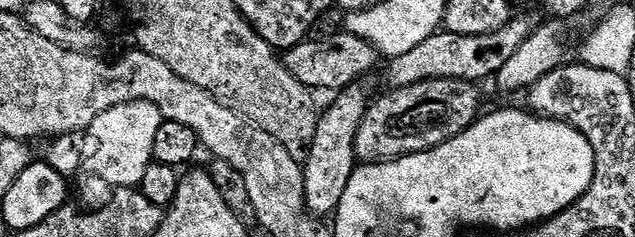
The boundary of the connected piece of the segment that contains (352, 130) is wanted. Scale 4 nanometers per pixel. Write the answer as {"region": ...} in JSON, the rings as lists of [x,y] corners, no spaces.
{"region":[[[360,83],[350,88],[342,88],[332,97],[333,105],[322,111],[318,118],[318,133],[349,132],[349,136],[337,136],[333,144],[329,140],[317,138],[309,149],[308,159],[303,164],[305,174],[305,206],[318,218],[328,217],[336,213],[339,202],[343,198],[343,190],[347,190],[347,182],[351,182],[351,174],[357,160],[357,135],[361,120],[365,116],[367,99]]]}

